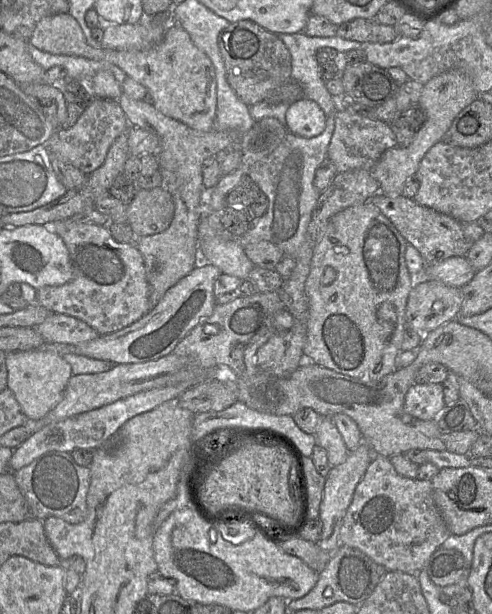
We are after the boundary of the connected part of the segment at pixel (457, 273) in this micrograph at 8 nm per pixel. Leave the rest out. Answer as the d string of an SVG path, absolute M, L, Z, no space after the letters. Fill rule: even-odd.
M455 256L426 266L424 278L462 288L473 279L476 272L466 256Z

